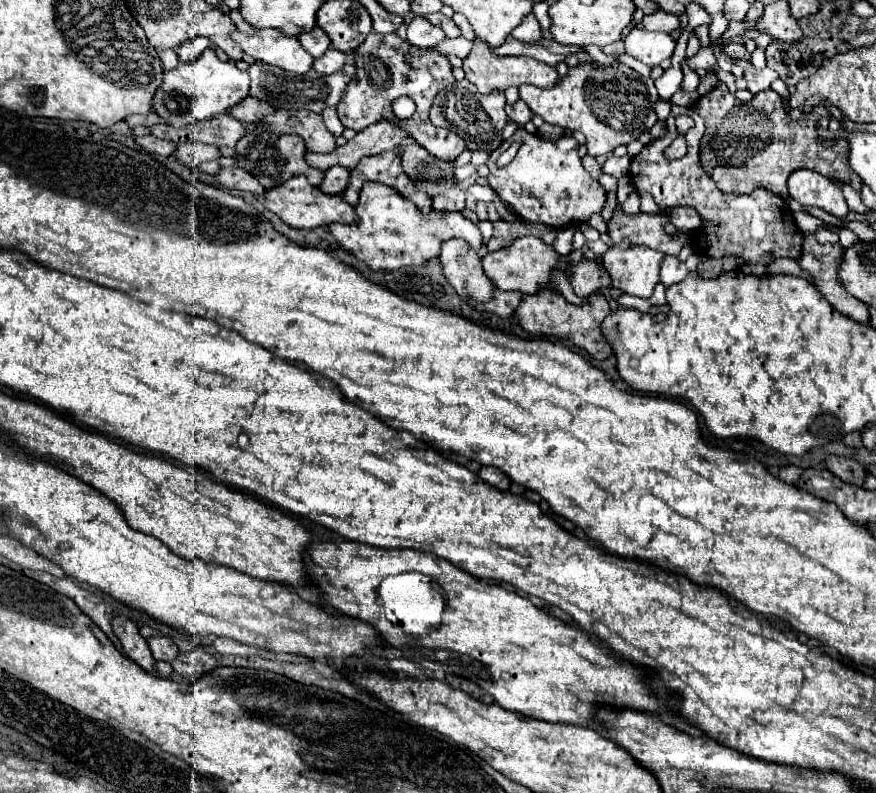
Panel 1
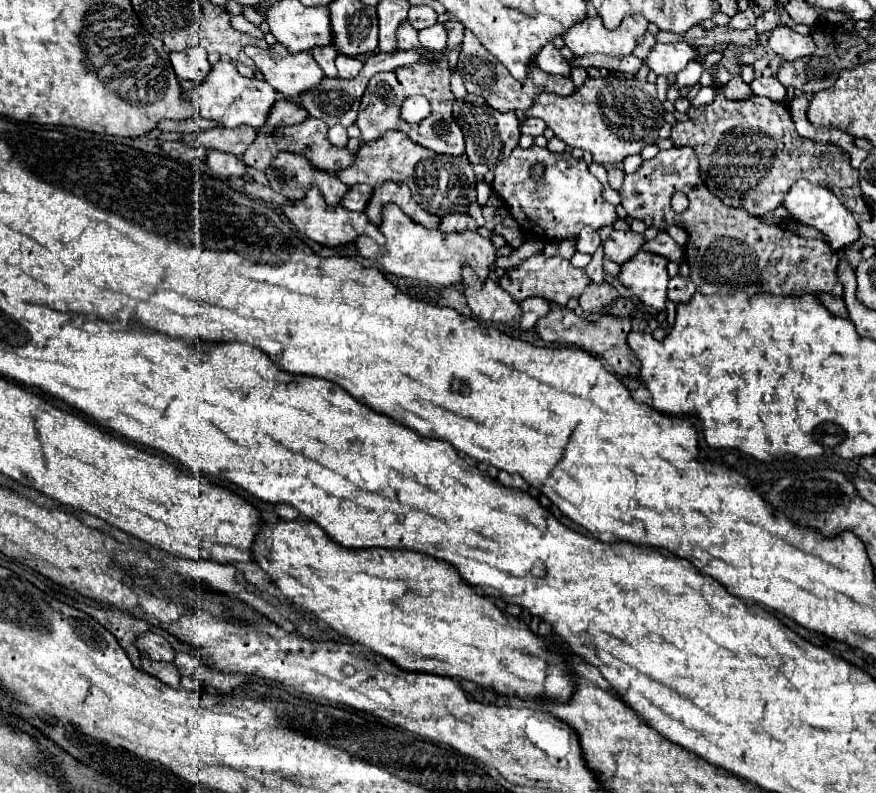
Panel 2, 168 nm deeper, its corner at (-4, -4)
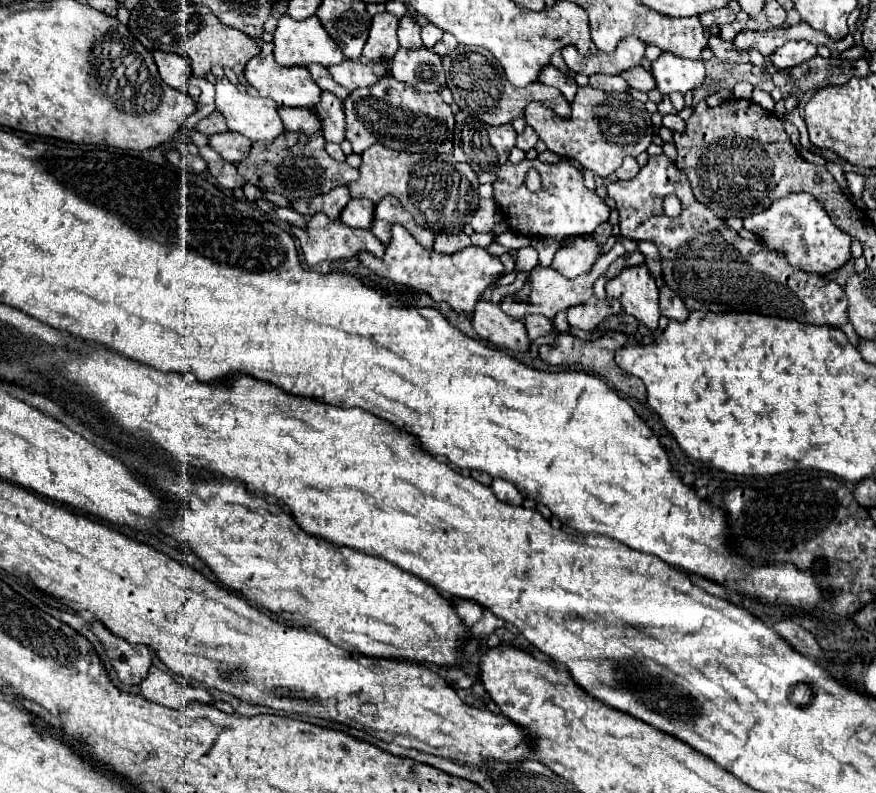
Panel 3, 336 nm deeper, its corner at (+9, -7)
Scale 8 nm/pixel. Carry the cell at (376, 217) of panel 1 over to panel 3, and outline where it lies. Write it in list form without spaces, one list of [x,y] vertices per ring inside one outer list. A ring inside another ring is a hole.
[[[392,224],[390,230],[392,230],[392,238],[386,244],[386,252],[382,258],[374,258],[370,252],[360,252],[358,260],[382,278],[388,278],[402,286],[422,290],[430,294],[436,302],[448,302],[456,312],[472,314],[482,292],[494,286],[494,282],[504,272],[502,262],[496,256],[488,254],[484,248],[466,246],[454,254],[440,254],[436,250],[426,250],[400,224]]]

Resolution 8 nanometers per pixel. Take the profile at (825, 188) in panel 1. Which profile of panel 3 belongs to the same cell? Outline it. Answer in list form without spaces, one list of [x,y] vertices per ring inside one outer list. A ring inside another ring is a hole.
[[[792,192],[774,200],[766,210],[748,216],[744,228],[760,234],[768,248],[784,252],[790,264],[806,272],[828,274],[850,260],[850,236],[832,224],[822,204],[808,192]]]

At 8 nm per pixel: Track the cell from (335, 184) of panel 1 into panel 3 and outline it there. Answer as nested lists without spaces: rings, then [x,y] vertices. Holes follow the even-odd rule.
[[[352,198],[340,214],[340,220],[352,228],[370,228],[374,204],[364,198]]]

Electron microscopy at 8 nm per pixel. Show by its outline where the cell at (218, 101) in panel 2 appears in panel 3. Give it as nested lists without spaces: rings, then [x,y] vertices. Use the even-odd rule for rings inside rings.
[[[216,78],[216,112],[220,112],[228,124],[228,130],[240,132],[242,136],[254,140],[274,140],[274,136],[280,136],[284,130],[282,120],[276,112],[276,104],[270,98],[262,98],[262,96],[250,96],[248,92],[240,90],[238,86],[234,86],[228,78]]]

